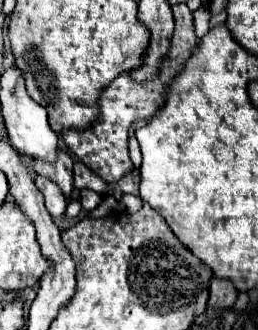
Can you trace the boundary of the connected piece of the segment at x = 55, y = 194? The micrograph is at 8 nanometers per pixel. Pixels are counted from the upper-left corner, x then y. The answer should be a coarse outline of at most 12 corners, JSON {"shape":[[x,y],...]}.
{"shape":[[34,177],[52,217],[62,217],[66,197],[48,177]]}

